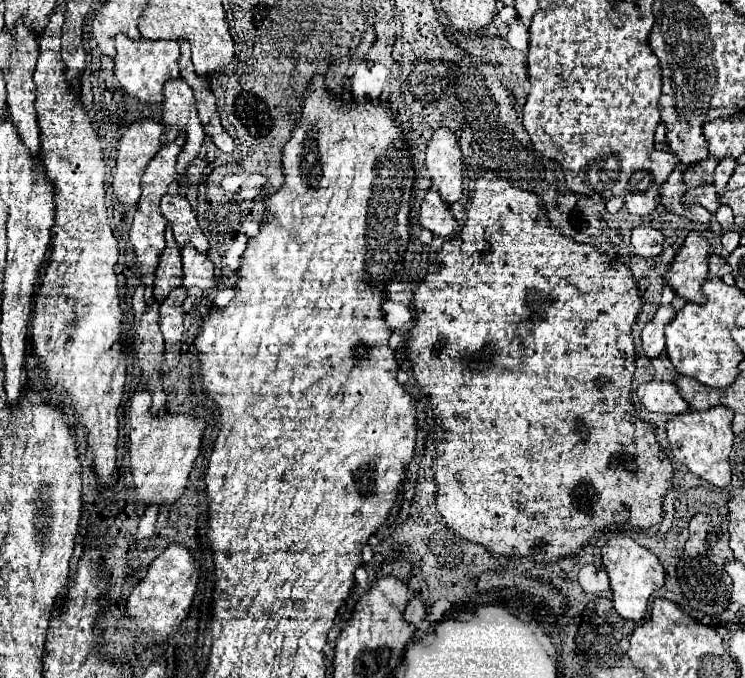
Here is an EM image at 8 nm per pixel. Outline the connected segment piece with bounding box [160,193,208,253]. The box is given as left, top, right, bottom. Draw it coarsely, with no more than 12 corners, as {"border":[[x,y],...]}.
{"border":[[166,193],[160,209],[178,247],[208,251],[196,213],[184,195]]}

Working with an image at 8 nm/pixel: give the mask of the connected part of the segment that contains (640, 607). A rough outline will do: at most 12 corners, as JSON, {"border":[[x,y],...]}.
{"border":[[628,535],[602,547],[614,609],[642,621],[662,563]]}

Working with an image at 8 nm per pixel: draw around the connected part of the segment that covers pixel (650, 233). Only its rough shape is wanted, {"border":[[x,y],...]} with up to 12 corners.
{"border":[[648,225],[632,229],[640,257],[662,253],[664,235]]}

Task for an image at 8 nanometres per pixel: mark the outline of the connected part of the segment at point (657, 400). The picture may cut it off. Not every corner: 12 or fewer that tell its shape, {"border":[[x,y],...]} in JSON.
{"border":[[650,381],[636,391],[654,413],[678,415],[690,409],[670,381]]}

